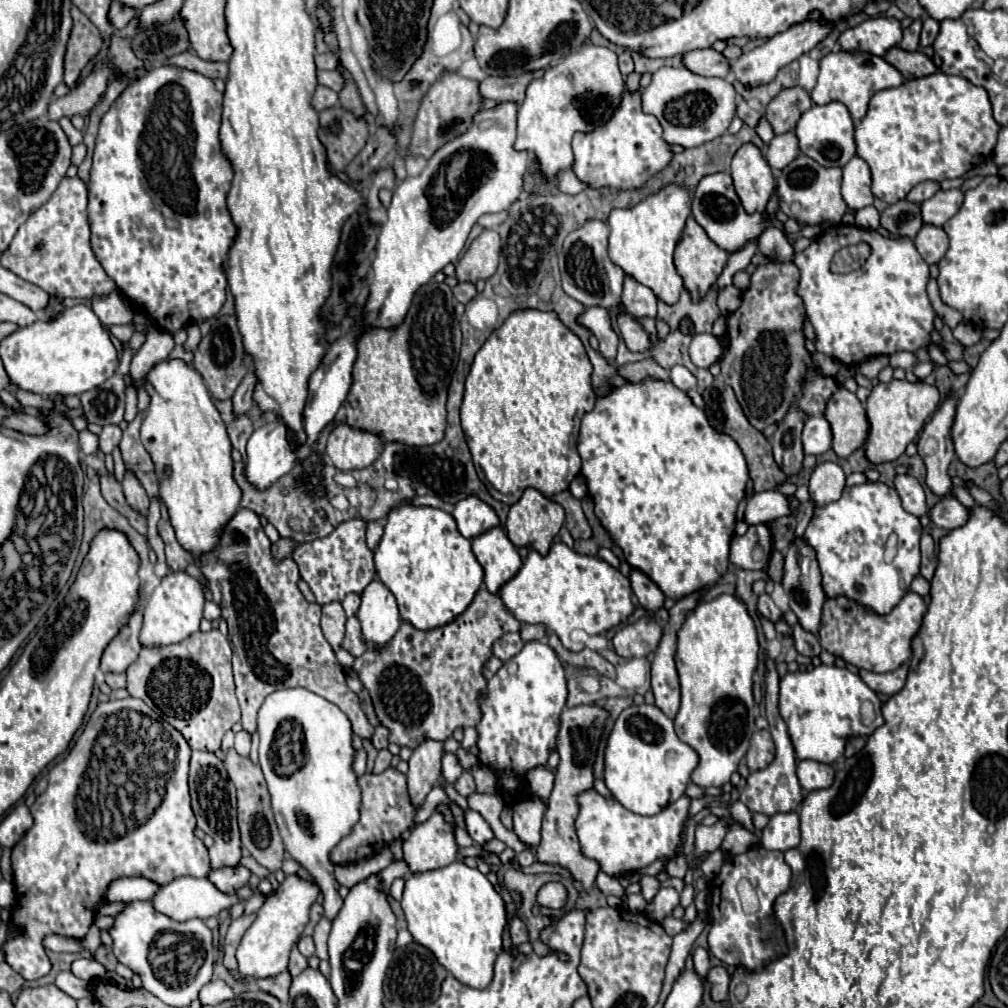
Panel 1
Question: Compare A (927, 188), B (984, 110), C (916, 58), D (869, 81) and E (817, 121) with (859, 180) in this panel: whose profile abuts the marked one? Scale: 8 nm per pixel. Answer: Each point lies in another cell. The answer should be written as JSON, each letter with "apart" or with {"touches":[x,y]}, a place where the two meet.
{"A":"apart","B":{"touches":[870,173]},"C":"apart","D":"apart","E":{"touches":[849,160]}}

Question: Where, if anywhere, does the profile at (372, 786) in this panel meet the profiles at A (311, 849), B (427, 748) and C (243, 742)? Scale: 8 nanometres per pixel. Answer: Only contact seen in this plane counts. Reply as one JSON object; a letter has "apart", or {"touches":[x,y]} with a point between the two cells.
{"A":{"touches":[353,827]},"B":{"touches":[409,793]},"C":"apart"}

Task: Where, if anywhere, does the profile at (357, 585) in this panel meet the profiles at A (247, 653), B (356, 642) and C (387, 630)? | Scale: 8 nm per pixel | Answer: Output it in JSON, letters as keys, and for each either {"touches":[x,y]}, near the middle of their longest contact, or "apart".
{"A":{"touches":[297,566]},"B":"apart","C":{"touches":[367,584]}}

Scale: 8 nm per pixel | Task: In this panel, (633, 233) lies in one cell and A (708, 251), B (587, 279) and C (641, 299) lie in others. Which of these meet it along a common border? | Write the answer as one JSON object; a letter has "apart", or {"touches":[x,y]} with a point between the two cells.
{"A":{"touches":[673,253]},"B":{"touches":[608,252]},"C":{"touches":[644,285]}}

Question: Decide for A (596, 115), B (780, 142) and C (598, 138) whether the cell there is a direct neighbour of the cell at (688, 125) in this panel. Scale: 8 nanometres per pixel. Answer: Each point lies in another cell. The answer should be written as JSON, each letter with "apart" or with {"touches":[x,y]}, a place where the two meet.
{"A":"apart","B":"apart","C":{"touches":[656,117]}}

